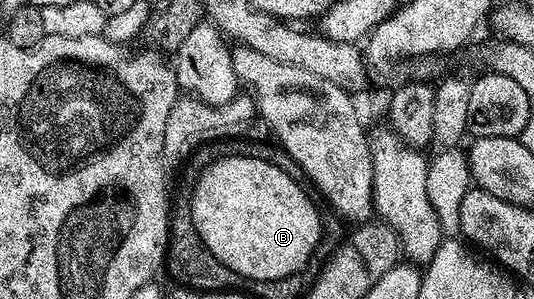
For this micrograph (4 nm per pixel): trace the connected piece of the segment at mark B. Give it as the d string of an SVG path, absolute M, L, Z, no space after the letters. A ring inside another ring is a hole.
M228 154L212 162L200 174L192 190L190 221L196 229L196 237L203 240L206 248L234 272L254 280L278 280L301 273L300 270L312 258L316 246L322 242L322 221L316 206L304 195L301 183L286 176L282 168L274 168L266 160L248 154Z

